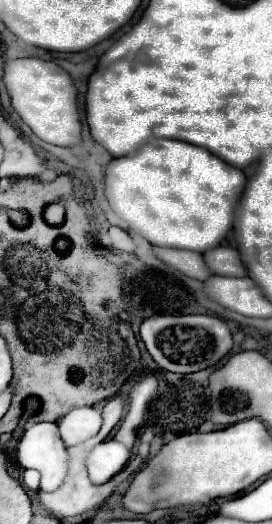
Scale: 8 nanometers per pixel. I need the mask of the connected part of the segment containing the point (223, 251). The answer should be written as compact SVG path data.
M218 246L216 250L208 250L208 252L204 252L204 260L206 260L206 264L208 264L208 268L212 272L214 270L224 270L224 272L234 270L228 276L238 276L238 278L248 276L246 266L244 266L244 262L240 258L240 252L236 248L232 248L232 246Z

